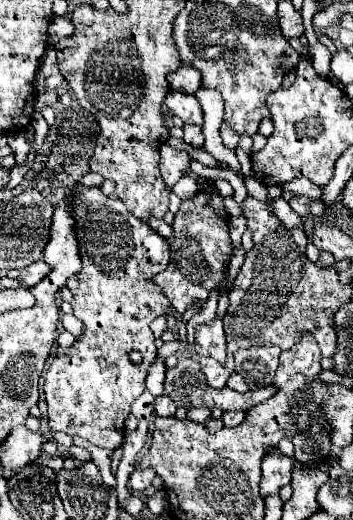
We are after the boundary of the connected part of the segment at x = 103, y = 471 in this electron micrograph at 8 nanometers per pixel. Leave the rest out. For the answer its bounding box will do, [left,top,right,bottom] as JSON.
[73,436,116,488]

